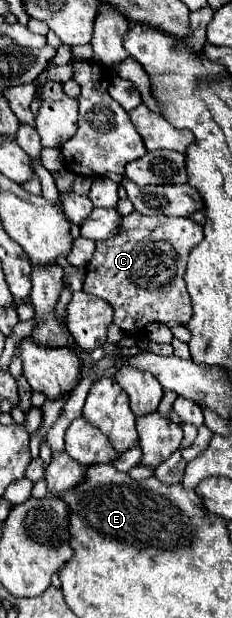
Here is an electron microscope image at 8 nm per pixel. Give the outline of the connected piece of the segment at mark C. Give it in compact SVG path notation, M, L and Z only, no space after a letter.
M133 211L123 217L121 231L115 237L97 241L83 291L113 305L113 323L127 335L137 337L149 323L177 321L185 325L193 309L183 275L191 249L201 241L203 227L189 217L145 217Z

